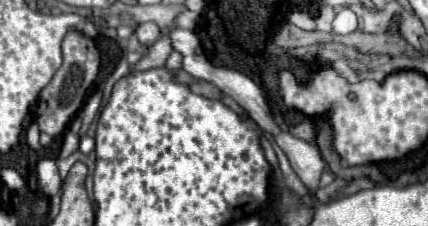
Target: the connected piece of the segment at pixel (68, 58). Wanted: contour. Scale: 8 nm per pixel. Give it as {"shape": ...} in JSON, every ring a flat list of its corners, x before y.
{"shape":[[70,30,64,40,62,40,62,66,58,68,58,72,54,74,54,78,50,80,50,84,40,92,38,98,38,108,36,108,36,124,40,128,40,132,46,132,50,136,58,136,66,130,68,122,72,120,72,116,78,112,78,108,82,106,88,88,92,86,92,82,98,76,98,68,100,68,100,52,94,44,94,40,86,38,84,34]]}

